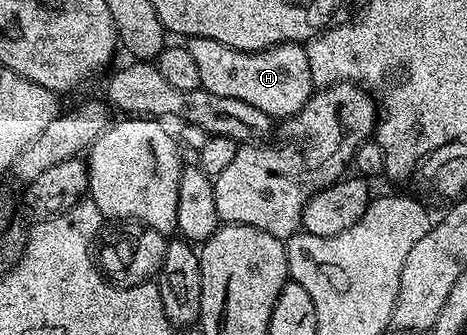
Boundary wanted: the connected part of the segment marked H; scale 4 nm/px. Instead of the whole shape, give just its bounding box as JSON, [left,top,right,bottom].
[186,38,314,120]

